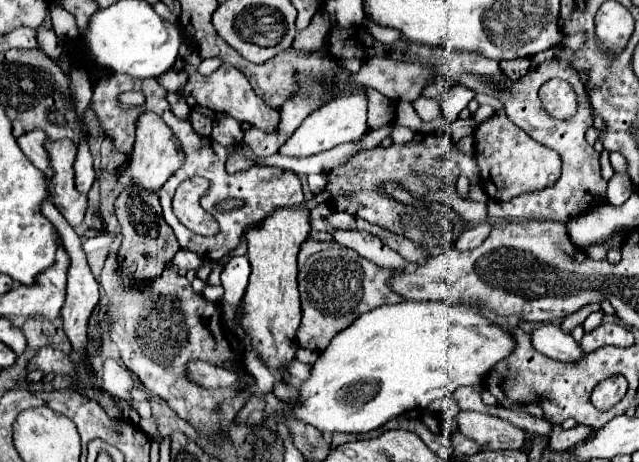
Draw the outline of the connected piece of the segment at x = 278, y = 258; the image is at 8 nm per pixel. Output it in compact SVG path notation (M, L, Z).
M324 191L312 200L293 207L279 207L269 217L253 223L247 233L247 259L251 263L251 277L247 291L243 295L243 317L241 323L247 331L243 345L247 349L259 351L267 365L279 373L281 379L287 379L281 373L281 365L295 357L297 341L295 331L301 323L301 305L297 291L297 253L303 241L309 239L309 211L323 201L329 201L329 194Z

